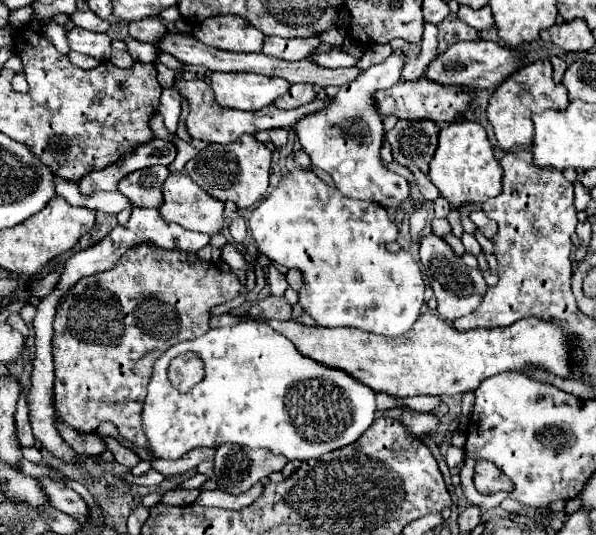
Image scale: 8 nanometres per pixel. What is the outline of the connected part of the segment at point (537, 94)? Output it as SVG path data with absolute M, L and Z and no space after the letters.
M537 60L533 64L525 64L521 70L511 74L503 84L497 86L497 90L489 98L487 106L487 118L493 124L495 138L501 146L503 152L515 146L531 146L533 140L533 124L531 116L535 112L545 112L545 110L565 110L569 100L567 100L567 90L563 84L553 82L553 68L549 60Z

